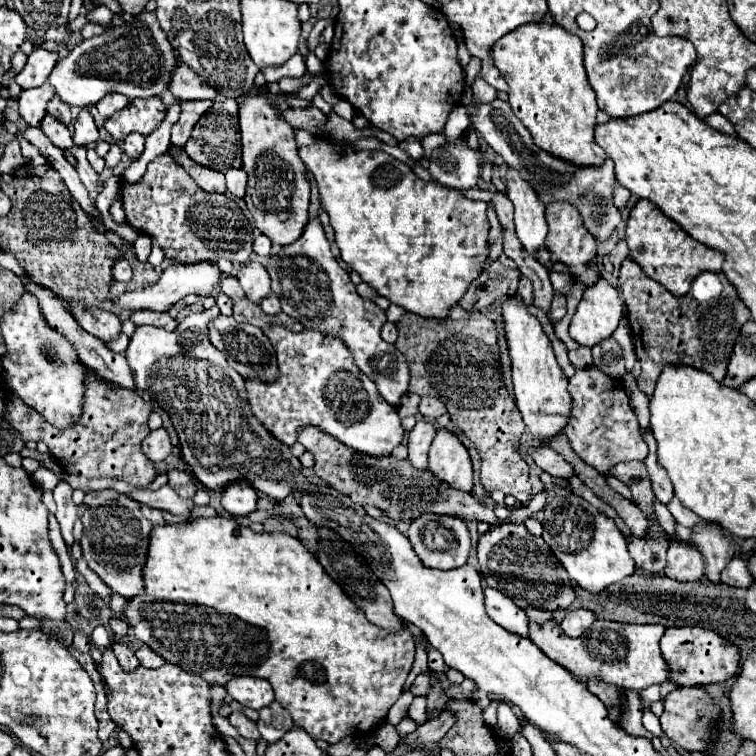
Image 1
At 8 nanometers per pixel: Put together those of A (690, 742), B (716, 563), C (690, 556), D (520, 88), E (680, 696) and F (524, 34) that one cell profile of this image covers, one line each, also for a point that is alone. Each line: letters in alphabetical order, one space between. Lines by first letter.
A E
B
C
D F

